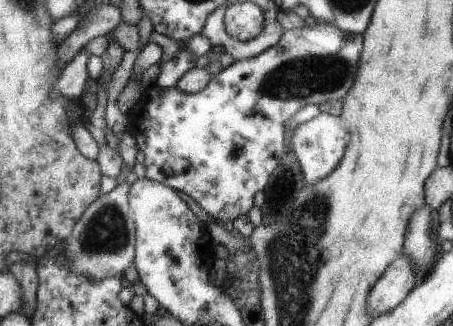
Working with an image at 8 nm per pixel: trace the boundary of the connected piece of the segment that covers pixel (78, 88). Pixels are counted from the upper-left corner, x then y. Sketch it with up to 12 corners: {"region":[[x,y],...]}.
{"region":[[81,50],[67,64],[52,91],[59,97],[83,95],[89,56]]}

